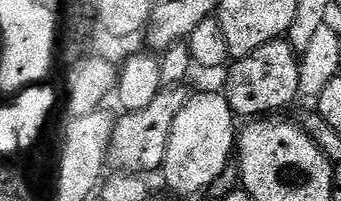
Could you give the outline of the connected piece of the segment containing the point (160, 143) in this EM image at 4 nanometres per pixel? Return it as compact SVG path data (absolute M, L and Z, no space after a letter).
M166 86L161 92L144 106L144 110L135 112L123 111L114 121L112 142L110 143L109 163L115 169L126 174L157 173L161 169L168 154L168 138L172 134L172 122L176 122L176 114L184 110L188 99L187 89L182 86Z

